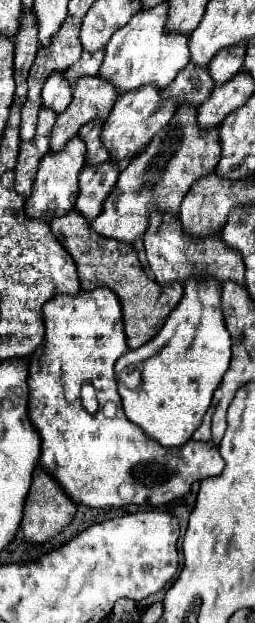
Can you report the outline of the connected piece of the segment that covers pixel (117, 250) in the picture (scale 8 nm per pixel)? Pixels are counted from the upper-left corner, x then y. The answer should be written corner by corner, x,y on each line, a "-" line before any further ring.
72,209
68,215
52,219
50,231
60,241
60,245
72,255
78,267
82,291
108,287
118,295
122,305
122,317
124,317
124,333
130,349
138,349
162,329
166,317
174,311
174,307
180,303
184,295
184,287
180,283
178,287
170,287
170,291
162,291
162,287
158,287
154,279
150,279
142,271
142,265
132,245
96,235
94,231
90,231
90,223
76,209

